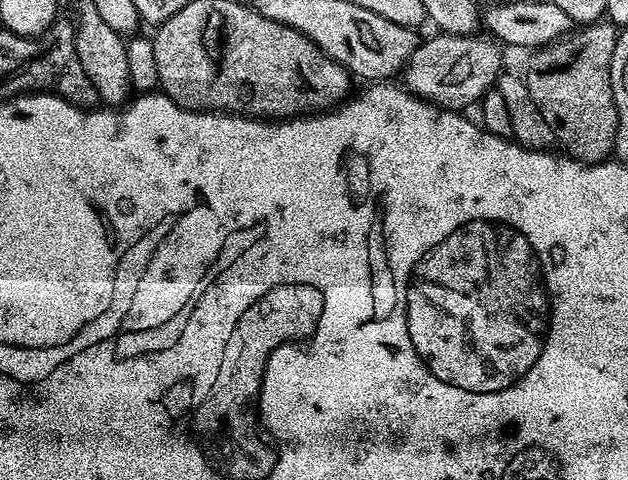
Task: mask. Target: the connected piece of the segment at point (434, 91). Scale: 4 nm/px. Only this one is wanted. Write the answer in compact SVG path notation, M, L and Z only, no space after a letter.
M444 33L434 34L434 39L420 42L415 53L405 64L403 68L404 86L408 87L418 99L426 99L428 103L434 103L435 106L447 111L464 112L465 107L472 103L480 104L486 93L494 90L495 84L503 74L501 68L501 51L492 38L484 34L474 33L471 35L446 35Z

